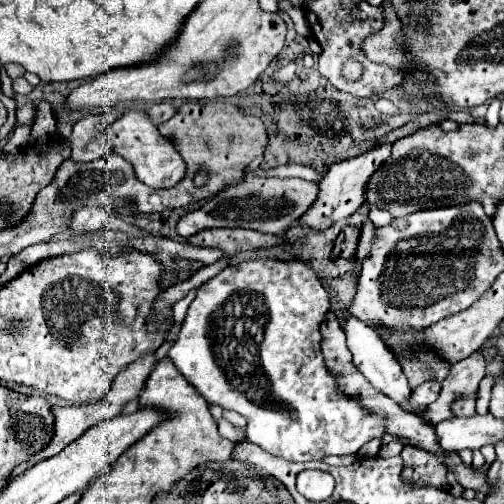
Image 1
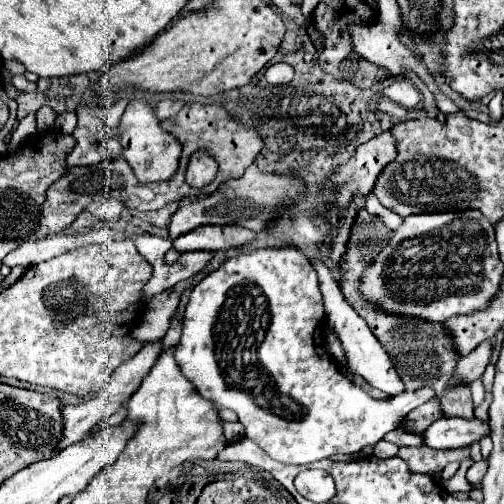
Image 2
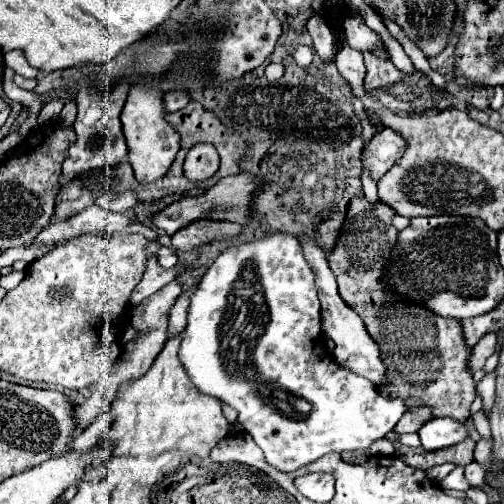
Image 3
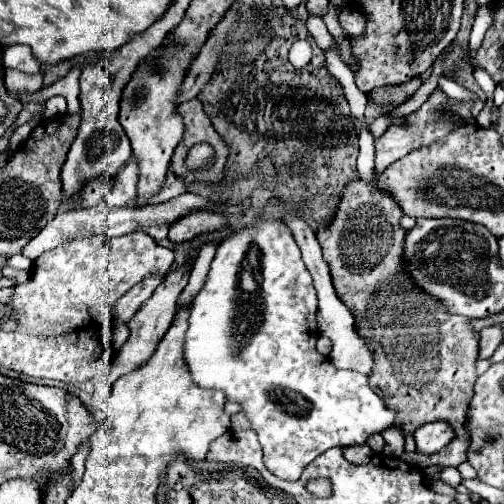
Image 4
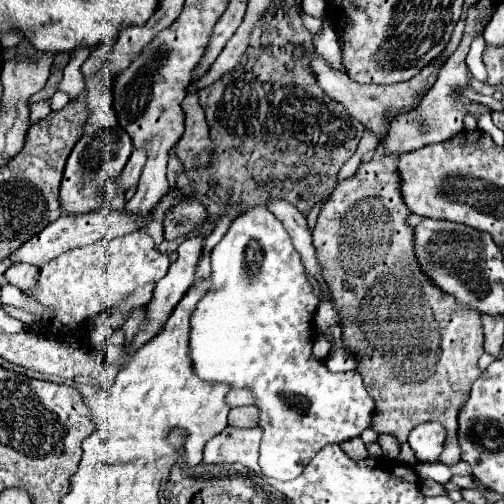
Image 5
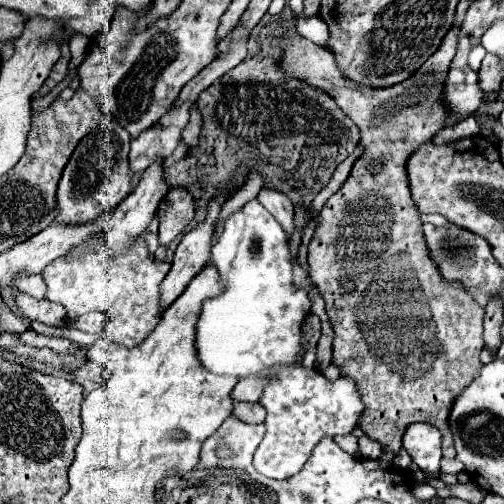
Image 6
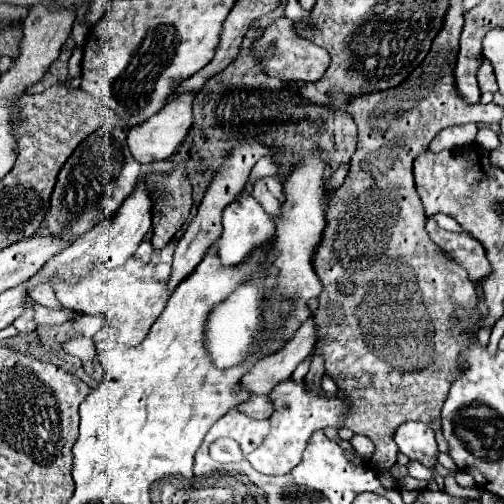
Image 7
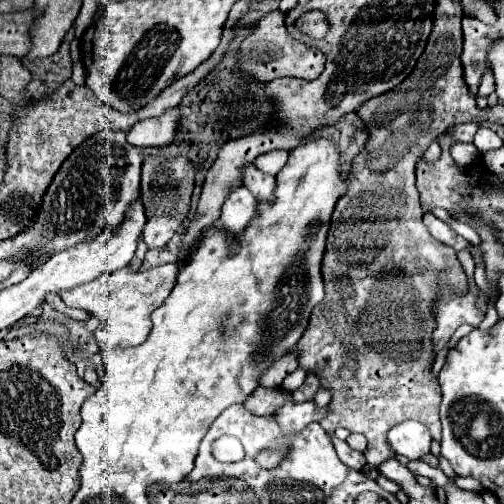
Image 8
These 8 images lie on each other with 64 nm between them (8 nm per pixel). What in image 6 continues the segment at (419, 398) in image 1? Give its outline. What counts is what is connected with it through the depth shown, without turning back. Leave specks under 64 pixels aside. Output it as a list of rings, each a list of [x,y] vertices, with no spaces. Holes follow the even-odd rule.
[[[250,200],[240,212],[226,220],[224,232],[212,246],[210,262],[218,268],[220,282],[224,290],[220,296],[208,298],[202,304],[196,324],[196,352],[202,368],[220,376],[236,376],[238,380],[246,376],[266,378],[260,404],[266,408],[266,436],[254,454],[254,468],[276,480],[286,480],[298,474],[304,462],[312,456],[312,448],[322,438],[346,436],[358,428],[358,420],[364,412],[364,402],[356,390],[354,380],[336,378],[328,380],[324,372],[316,368],[304,368],[304,348],[302,348],[302,324],[310,314],[312,300],[306,290],[294,286],[294,256],[290,252],[288,234],[276,222],[272,214],[258,200]]]

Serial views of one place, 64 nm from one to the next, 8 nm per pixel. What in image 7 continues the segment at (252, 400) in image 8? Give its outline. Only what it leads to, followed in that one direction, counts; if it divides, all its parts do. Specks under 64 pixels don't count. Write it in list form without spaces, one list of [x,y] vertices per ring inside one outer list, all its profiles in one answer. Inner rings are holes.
[[[250,396],[246,402],[238,404],[236,408],[238,408],[238,412],[244,412],[246,416],[256,418],[256,420],[270,418],[270,414],[272,414],[272,402],[268,400],[268,396]]]

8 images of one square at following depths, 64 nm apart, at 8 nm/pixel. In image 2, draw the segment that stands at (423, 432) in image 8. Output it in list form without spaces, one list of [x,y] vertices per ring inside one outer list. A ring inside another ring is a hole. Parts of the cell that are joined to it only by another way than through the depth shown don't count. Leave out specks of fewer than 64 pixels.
[[[440,418],[424,432],[426,446],[440,450],[466,448],[480,442],[484,436],[490,436],[490,424],[478,418]]]

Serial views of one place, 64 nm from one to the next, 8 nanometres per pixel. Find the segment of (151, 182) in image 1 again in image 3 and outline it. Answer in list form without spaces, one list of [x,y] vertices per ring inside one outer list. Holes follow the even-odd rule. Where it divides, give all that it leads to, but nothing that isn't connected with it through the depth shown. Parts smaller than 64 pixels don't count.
[[[132,86],[126,106],[122,110],[122,132],[128,146],[128,162],[134,168],[134,176],[140,184],[154,182],[162,178],[180,150],[180,134],[164,120],[164,102],[160,98],[160,90],[152,86]]]

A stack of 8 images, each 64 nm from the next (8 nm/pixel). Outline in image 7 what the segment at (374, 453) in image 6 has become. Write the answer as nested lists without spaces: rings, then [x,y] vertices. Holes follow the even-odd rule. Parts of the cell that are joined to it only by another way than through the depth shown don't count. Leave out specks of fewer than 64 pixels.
[[[356,434],[350,442],[352,442],[354,450],[356,450],[362,458],[366,458],[366,460],[370,460],[370,458],[372,458],[374,444],[372,444],[372,440],[368,440],[368,436],[360,436],[360,434]]]

